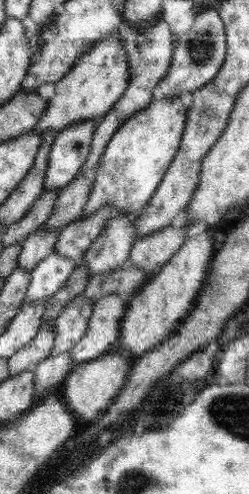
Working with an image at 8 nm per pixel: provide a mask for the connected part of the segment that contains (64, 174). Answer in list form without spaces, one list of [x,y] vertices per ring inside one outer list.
[[[100,118],[77,121],[59,131],[53,146],[51,146],[52,150],[48,159],[44,192],[55,189],[61,190],[78,176],[89,157],[93,133],[99,122]]]

